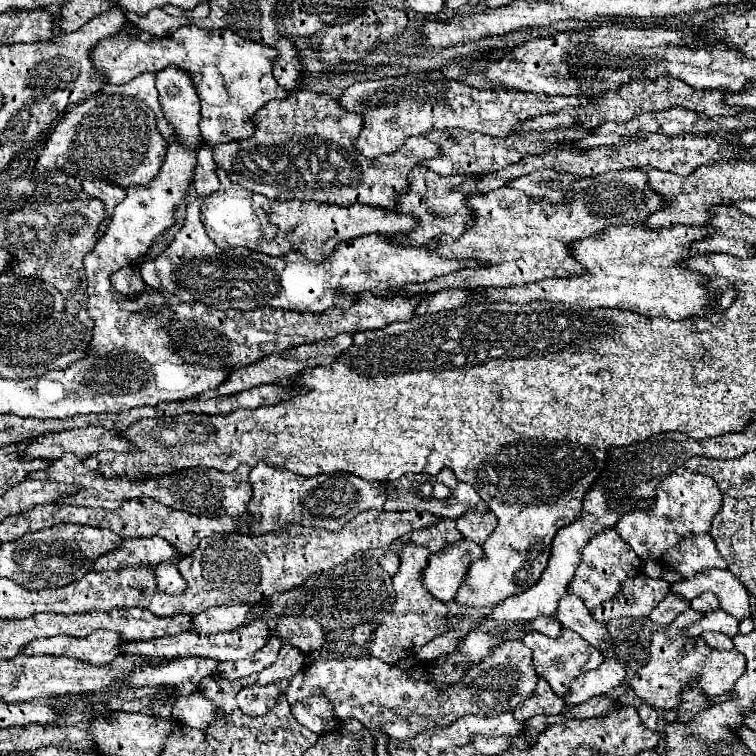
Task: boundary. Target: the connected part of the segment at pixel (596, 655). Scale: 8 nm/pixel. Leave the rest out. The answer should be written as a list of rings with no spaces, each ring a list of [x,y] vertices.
[[[566,628],[562,630],[560,638],[548,638],[540,632],[530,632],[530,634],[524,636],[522,642],[524,642],[524,646],[528,646],[532,650],[532,666],[536,670],[536,674],[546,678],[548,684],[552,686],[552,690],[558,696],[568,692],[570,682],[576,676],[580,676],[588,670],[594,670],[600,662],[604,662],[604,656],[594,646],[590,646],[590,642],[586,642],[580,634],[576,634],[572,630],[566,630]]]

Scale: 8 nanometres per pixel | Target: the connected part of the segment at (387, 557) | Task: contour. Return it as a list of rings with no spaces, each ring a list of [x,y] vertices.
[[[390,552],[380,556],[379,563],[380,566],[382,566],[385,571],[390,572],[390,574],[394,574],[394,572],[398,570],[398,558],[396,558],[394,554],[390,554]]]

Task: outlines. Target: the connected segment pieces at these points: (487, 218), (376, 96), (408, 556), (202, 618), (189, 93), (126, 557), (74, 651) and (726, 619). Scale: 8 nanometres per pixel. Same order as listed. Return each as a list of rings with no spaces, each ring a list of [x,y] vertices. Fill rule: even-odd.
[[[616,170],[598,174],[596,178],[580,178],[572,182],[572,198],[564,204],[550,200],[532,200],[514,188],[498,188],[486,194],[476,194],[468,200],[468,208],[476,212],[474,226],[460,240],[442,238],[436,252],[446,258],[476,258],[490,262],[488,268],[464,268],[444,278],[432,278],[424,284],[406,284],[406,294],[434,294],[448,288],[508,288],[532,284],[548,278],[582,276],[586,268],[572,258],[572,242],[590,238],[610,226],[642,224],[650,214],[666,206],[664,196],[654,194],[648,178],[640,170]]]
[[[430,70],[428,76],[398,76],[356,82],[344,90],[340,104],[350,112],[364,114],[364,128],[356,138],[356,148],[366,158],[378,158],[400,150],[406,138],[420,136],[430,130],[452,130],[462,128],[468,132],[480,132],[496,138],[514,134],[522,120],[554,114],[564,106],[586,106],[592,98],[588,96],[548,96],[518,90],[478,90],[468,84],[446,78],[440,70]]]
[[[406,544],[400,556],[400,570],[392,578],[394,584],[394,604],[390,614],[380,622],[380,626],[374,632],[374,638],[368,642],[366,652],[368,656],[380,658],[386,664],[396,664],[402,658],[414,656],[426,642],[430,642],[434,636],[444,634],[454,628],[452,622],[448,622],[448,606],[440,600],[436,600],[430,592],[422,586],[422,570],[428,562],[428,550],[416,544]]]
[[[238,604],[238,606],[214,606],[198,616],[194,616],[194,628],[192,632],[196,634],[216,634],[216,632],[228,632],[246,622],[246,614],[256,604]]]
[[[170,66],[156,74],[156,88],[164,116],[176,130],[174,140],[182,146],[198,150],[202,146],[198,130],[200,98],[190,82],[190,76],[186,76],[184,70]]]
[[[138,538],[138,540],[124,540],[122,546],[116,552],[108,552],[102,558],[94,562],[94,570],[122,570],[122,568],[134,568],[140,564],[158,564],[158,562],[170,562],[178,558],[178,550],[158,538]]]
[[[96,630],[86,638],[74,636],[52,636],[36,638],[24,646],[22,654],[50,654],[76,658],[90,664],[110,664],[116,656],[122,654],[124,638],[112,630]]]
[[[716,610],[716,612],[708,612],[704,614],[704,618],[700,622],[696,622],[694,626],[690,626],[690,636],[700,636],[706,630],[714,630],[714,632],[722,632],[726,636],[734,636],[738,634],[738,620],[732,618],[730,614],[726,614],[724,610]]]

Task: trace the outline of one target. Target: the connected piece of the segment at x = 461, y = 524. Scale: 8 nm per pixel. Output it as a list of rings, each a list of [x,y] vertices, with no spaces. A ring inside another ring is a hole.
[[[470,510],[466,516],[456,520],[456,526],[462,532],[462,536],[478,546],[486,542],[486,538],[494,532],[496,524],[498,520],[494,518],[492,512],[474,512],[474,510]]]

